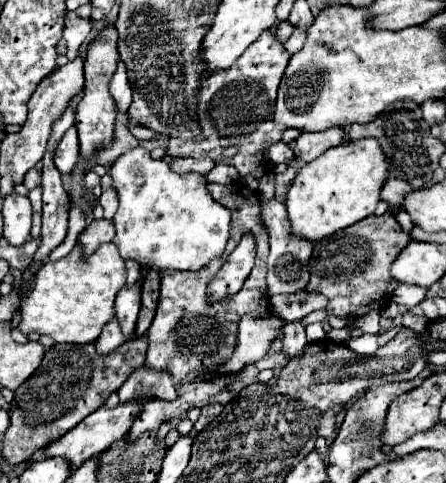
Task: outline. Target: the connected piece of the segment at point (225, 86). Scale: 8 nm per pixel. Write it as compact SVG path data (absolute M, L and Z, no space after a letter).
M266 31L266 37L258 37L236 61L236 65L226 71L210 73L208 79L202 81L196 95L196 115L202 129L200 137L252 133L256 131L256 123L272 119L276 89L288 65L288 59L290 53L284 49L284 45L274 37L272 31Z

